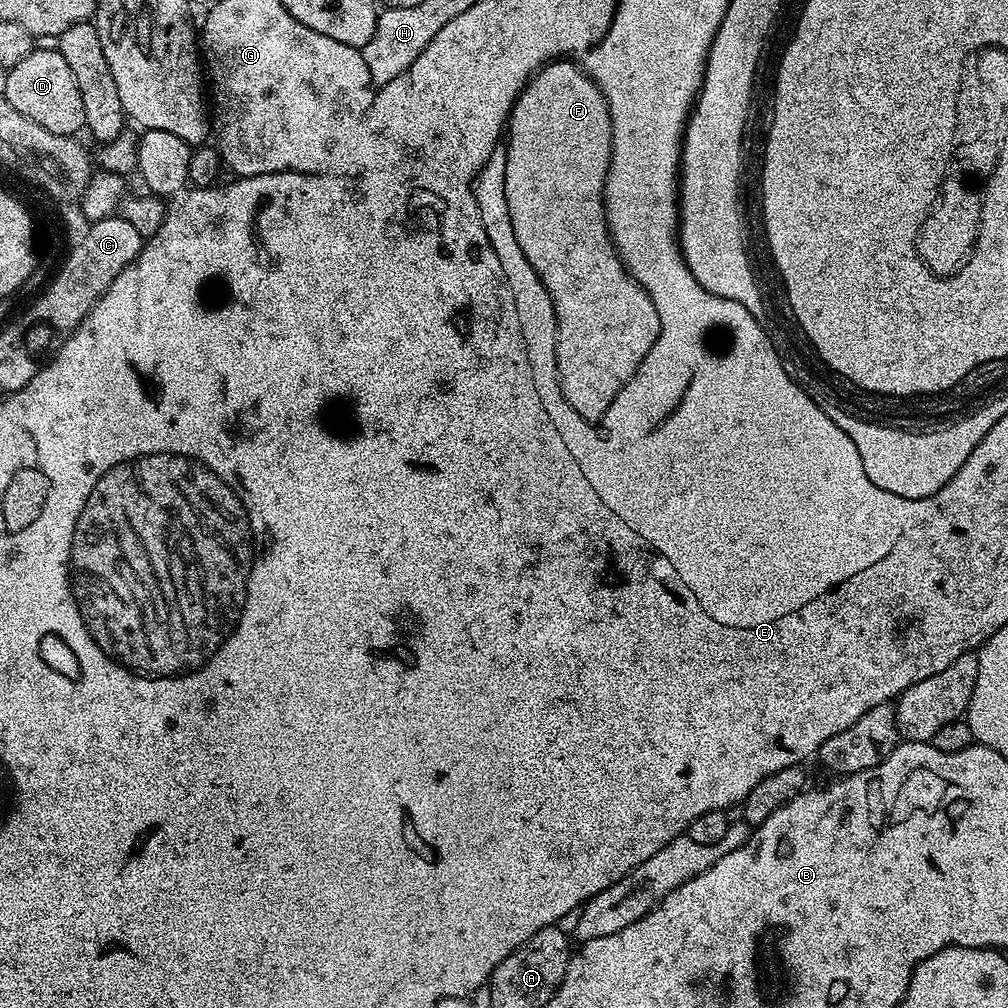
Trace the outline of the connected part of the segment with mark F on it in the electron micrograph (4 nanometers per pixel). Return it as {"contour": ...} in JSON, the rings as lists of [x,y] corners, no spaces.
{"contour":[[[536,74],[528,83],[519,89],[511,111],[506,119],[506,147],[502,152],[504,170],[502,173],[502,195],[506,198],[506,211],[508,212],[508,227],[514,230],[514,238],[519,252],[524,260],[538,273],[550,298],[554,314],[556,315],[556,373],[562,394],[575,412],[583,420],[589,422],[603,421],[610,402],[630,382],[638,366],[646,358],[646,354],[654,346],[654,342],[661,336],[658,310],[654,310],[654,302],[650,294],[637,280],[628,273],[620,253],[612,243],[612,235],[608,232],[608,217],[604,214],[604,183],[608,177],[608,167],[612,161],[612,119],[608,113],[608,103],[602,90],[586,74],[580,76],[544,76]]]}

